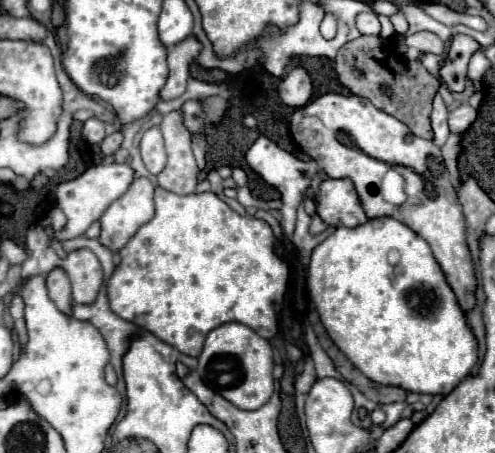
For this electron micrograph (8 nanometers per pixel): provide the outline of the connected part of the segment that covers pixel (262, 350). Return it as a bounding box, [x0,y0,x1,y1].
[196,323,274,411]

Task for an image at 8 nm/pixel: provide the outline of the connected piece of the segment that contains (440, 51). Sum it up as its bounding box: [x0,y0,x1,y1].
[404,31,446,55]

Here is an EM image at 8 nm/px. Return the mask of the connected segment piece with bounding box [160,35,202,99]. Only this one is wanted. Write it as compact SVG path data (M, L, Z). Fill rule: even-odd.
M190 35L184 39L184 43L176 43L176 47L168 49L168 81L166 87L162 89L162 99L174 99L180 97L186 91L186 81L188 81L188 69L190 63L200 55L202 43Z

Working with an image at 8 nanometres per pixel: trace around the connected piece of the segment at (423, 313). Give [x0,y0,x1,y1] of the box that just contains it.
[308,217,478,395]

